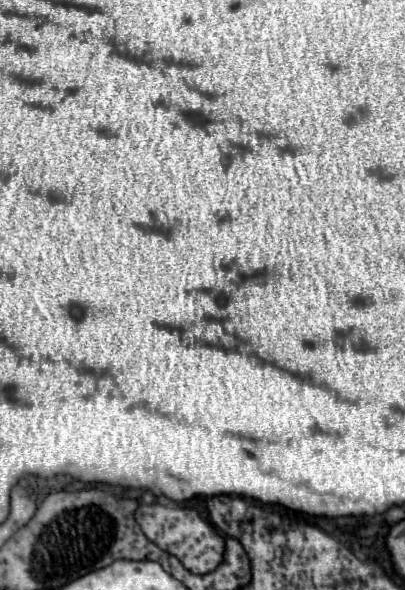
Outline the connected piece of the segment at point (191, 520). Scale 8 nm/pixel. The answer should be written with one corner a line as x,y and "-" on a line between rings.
160,501
160,503
142,503
136,511
136,521
142,527
144,535
156,543
160,549
176,555
182,565
192,573
210,573
222,561
224,539
206,523
198,509
182,509
174,501

